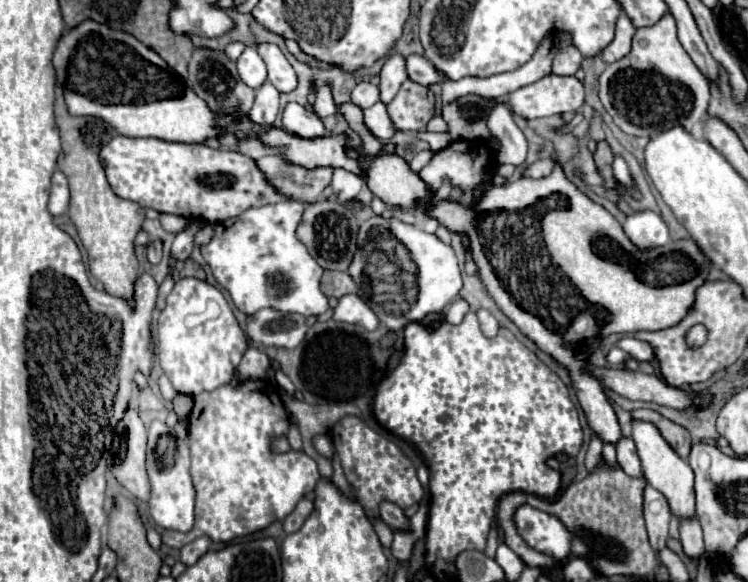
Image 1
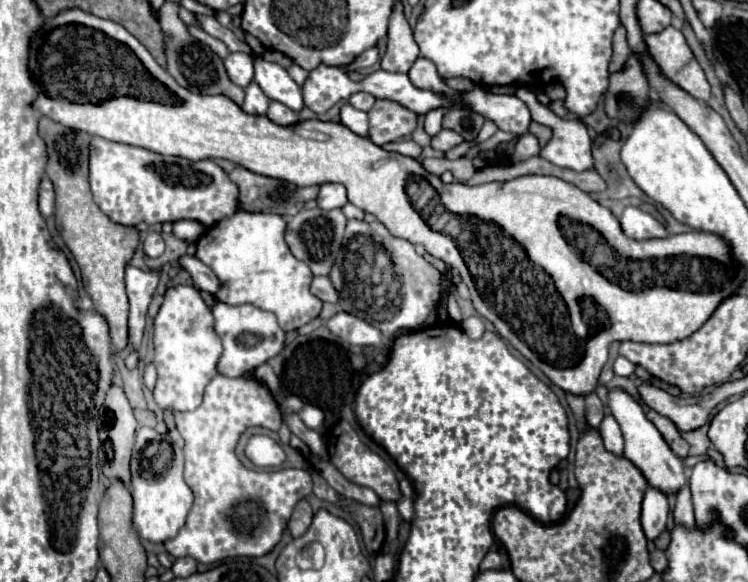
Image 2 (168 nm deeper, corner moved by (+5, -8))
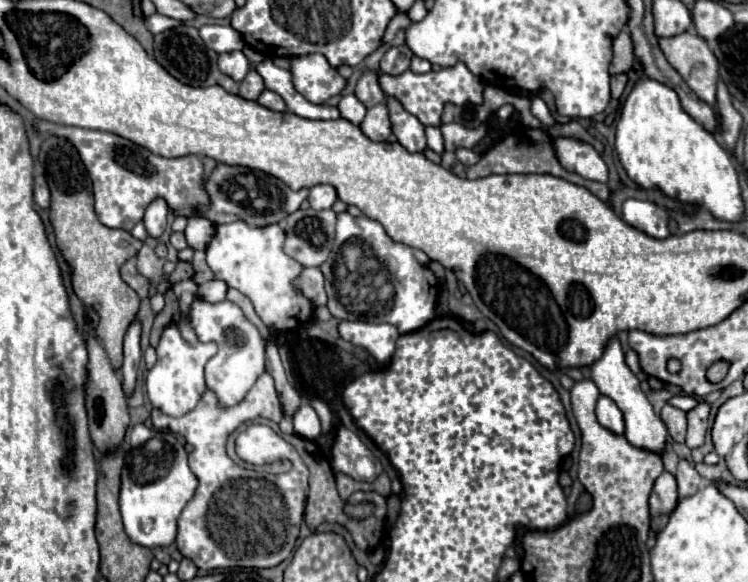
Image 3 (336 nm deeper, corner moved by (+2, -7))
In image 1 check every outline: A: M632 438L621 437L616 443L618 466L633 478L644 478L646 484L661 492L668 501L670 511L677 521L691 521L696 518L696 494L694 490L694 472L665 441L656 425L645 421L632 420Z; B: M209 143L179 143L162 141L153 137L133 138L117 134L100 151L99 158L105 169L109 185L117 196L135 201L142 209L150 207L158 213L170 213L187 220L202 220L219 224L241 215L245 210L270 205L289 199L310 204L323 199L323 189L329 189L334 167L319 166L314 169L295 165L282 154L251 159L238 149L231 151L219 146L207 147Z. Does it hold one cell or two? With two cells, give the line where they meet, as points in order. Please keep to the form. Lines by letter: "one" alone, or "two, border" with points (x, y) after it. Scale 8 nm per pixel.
A: two, border (632, 438), (639, 458), (644, 477)
B: two, border (256, 160), (256, 166), (266, 179), (290, 198)

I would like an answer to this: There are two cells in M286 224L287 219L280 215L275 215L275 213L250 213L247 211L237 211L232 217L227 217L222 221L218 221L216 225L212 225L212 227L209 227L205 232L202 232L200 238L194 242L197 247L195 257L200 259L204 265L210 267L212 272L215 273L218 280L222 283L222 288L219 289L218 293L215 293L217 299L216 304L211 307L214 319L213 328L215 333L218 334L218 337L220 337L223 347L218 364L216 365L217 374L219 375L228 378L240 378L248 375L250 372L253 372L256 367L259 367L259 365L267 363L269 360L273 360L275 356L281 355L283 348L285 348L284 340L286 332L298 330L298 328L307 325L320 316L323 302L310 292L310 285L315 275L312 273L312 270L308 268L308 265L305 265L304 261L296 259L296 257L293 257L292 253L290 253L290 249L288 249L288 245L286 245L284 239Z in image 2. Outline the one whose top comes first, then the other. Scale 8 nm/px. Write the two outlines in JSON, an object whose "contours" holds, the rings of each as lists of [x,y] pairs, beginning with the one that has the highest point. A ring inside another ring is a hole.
{"contours":[[[[237,211],[232,217],[218,221],[216,225],[202,232],[200,238],[194,243],[197,247],[195,257],[210,267],[222,283],[222,288],[215,293],[217,300],[229,305],[250,304],[263,311],[269,311],[275,315],[281,329],[289,332],[298,330],[318,318],[323,302],[310,292],[310,285],[315,276],[312,270],[305,265],[304,261],[293,257],[285,243],[286,224],[287,219],[275,213]]],[[[220,300],[211,307],[215,333],[220,337],[223,351],[216,365],[217,374],[228,378],[240,378],[263,363],[281,355],[285,348],[286,332],[281,329],[275,315],[254,305],[229,305]]]]}

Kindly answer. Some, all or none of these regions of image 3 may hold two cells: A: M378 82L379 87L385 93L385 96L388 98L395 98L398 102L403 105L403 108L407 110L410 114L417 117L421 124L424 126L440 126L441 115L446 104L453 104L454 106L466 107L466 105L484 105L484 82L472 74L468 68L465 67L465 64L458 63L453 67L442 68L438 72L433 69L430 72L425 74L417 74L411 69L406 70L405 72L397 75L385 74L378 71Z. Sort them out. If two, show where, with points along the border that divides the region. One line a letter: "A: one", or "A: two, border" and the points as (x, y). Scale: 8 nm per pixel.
A: one

